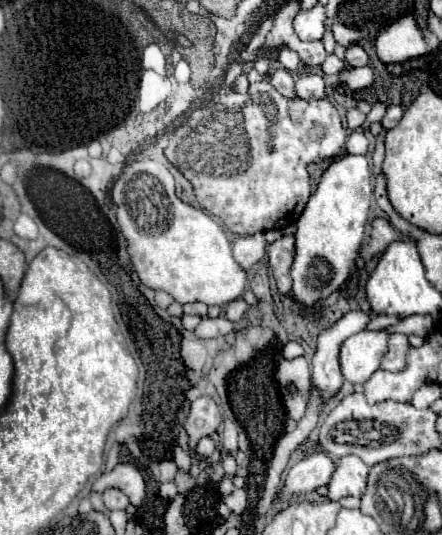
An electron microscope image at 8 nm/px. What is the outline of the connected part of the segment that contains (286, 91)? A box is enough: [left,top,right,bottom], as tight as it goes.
[270,69,296,99]

